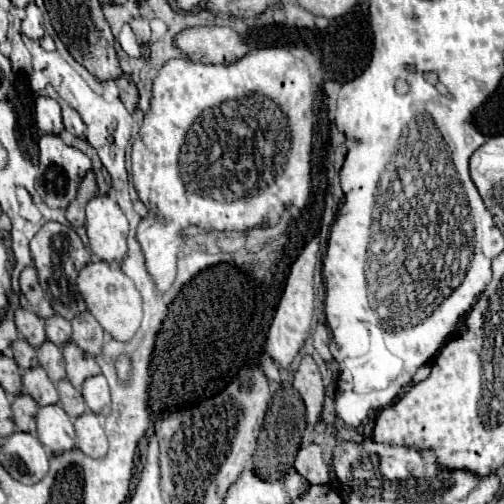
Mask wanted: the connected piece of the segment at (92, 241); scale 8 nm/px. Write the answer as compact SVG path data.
M95 196L87 204L87 236L89 248L97 260L121 264L127 258L129 222L109 196Z

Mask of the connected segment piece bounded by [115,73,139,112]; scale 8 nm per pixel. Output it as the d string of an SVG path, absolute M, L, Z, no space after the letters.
M122 73L121 76L115 78L115 84L117 84L117 88L119 88L119 96L121 96L123 104L133 112L133 108L135 108L135 104L137 104L137 98L139 98L137 88L135 88L135 82L131 80L129 74Z

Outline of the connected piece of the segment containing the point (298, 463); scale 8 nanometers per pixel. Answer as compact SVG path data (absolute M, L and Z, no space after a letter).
M307 446L303 448L297 458L295 458L295 470L307 478L309 484L313 486L321 486L321 484L329 484L331 478L327 476L327 468L325 462L321 458L321 448L319 446Z

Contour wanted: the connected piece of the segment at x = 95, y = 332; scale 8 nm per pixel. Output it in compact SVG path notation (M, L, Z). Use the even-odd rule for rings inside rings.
M83 312L83 314L79 314L79 318L73 318L71 326L73 326L73 334L71 334L73 342L83 352L97 358L105 344L105 332L99 326L99 322L95 322L95 318L89 312Z

